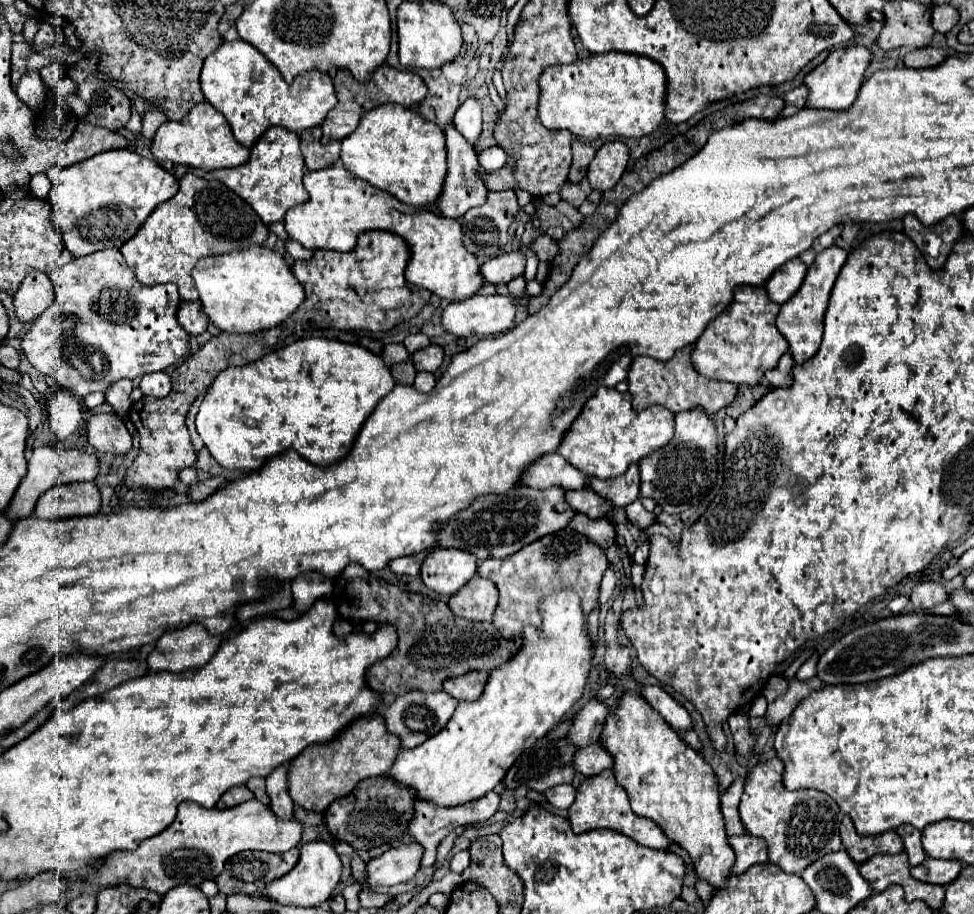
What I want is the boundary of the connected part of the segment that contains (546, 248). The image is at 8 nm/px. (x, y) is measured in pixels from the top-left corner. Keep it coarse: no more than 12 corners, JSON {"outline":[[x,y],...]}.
{"outline":[[551,236],[535,238],[529,248],[539,260],[553,260],[557,242]]}

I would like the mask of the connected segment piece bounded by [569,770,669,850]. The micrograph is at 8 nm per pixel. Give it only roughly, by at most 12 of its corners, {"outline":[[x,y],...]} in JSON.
{"outline":[[613,770],[587,778],[569,808],[575,834],[609,828],[665,850],[657,824],[633,814]]}

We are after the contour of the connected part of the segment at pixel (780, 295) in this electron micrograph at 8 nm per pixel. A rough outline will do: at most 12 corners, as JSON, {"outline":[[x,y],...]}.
{"outline":[[791,258],[765,284],[777,304],[801,288],[807,266]]}

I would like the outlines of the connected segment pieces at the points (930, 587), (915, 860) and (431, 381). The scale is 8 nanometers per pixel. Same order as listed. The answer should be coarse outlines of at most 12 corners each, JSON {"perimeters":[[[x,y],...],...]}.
{"perimeters":[[[939,582],[913,586],[915,610],[929,610],[947,600]],[[921,832],[903,836],[909,864],[919,866],[927,858]],[[417,372],[415,384],[419,392],[429,392],[435,386],[431,372]]]}

